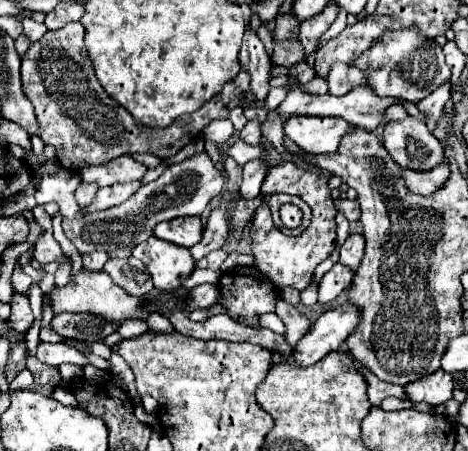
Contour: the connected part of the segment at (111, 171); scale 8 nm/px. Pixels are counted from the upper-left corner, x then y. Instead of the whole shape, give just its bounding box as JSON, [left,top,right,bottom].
[80,155,148,187]

